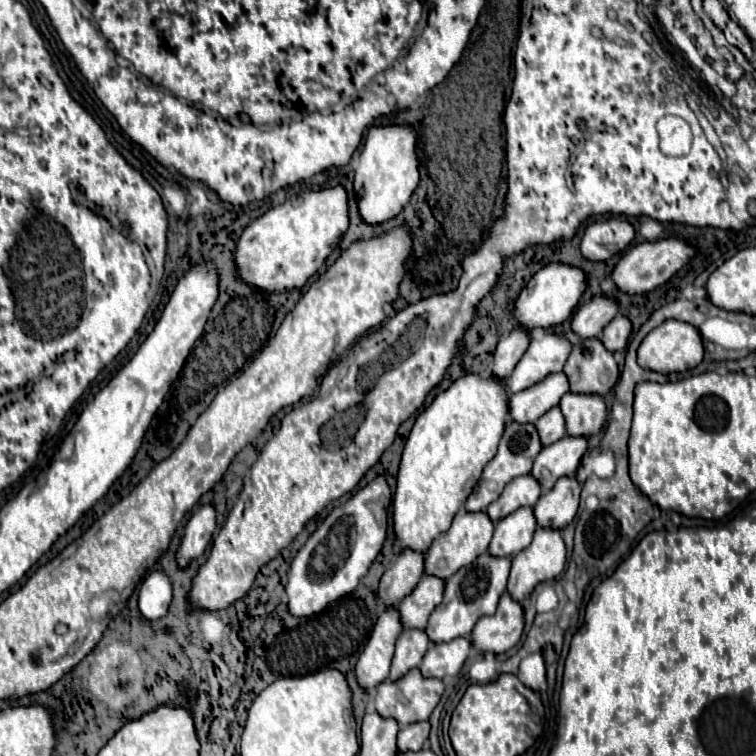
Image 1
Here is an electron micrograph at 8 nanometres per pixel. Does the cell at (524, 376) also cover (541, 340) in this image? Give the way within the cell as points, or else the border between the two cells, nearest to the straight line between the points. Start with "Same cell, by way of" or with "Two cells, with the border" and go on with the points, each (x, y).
Same cell, by way of (537, 365)

